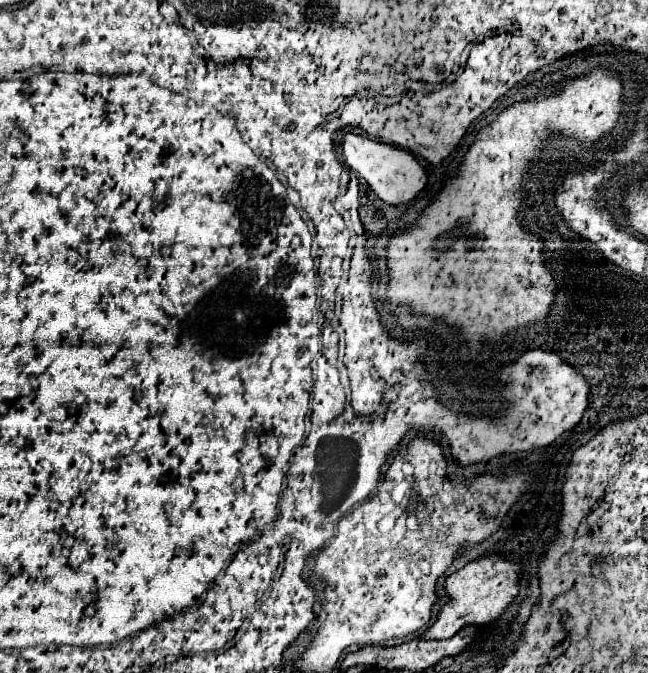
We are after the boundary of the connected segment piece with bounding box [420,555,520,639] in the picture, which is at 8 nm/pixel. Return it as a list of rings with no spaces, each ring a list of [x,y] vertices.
[[[498,555],[472,561],[466,567],[462,567],[460,571],[448,575],[446,581],[444,581],[444,591],[450,597],[440,607],[436,621],[420,637],[422,639],[448,639],[466,625],[486,625],[486,623],[490,623],[518,595],[518,575],[520,575],[518,565],[506,561]]]

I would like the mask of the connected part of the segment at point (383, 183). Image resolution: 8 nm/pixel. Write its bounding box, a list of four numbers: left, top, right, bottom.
[342,133,428,205]

